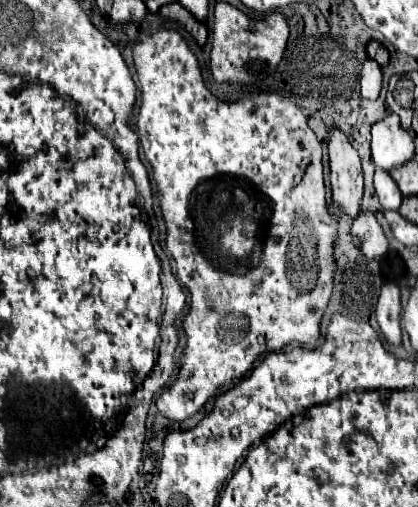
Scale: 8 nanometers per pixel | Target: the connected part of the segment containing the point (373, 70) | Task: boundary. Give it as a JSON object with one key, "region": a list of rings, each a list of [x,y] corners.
{"region":[[[368,59],[362,67],[360,73],[360,85],[362,85],[362,97],[368,101],[376,101],[380,95],[380,87],[382,87],[382,69],[378,67],[376,61]]]}

